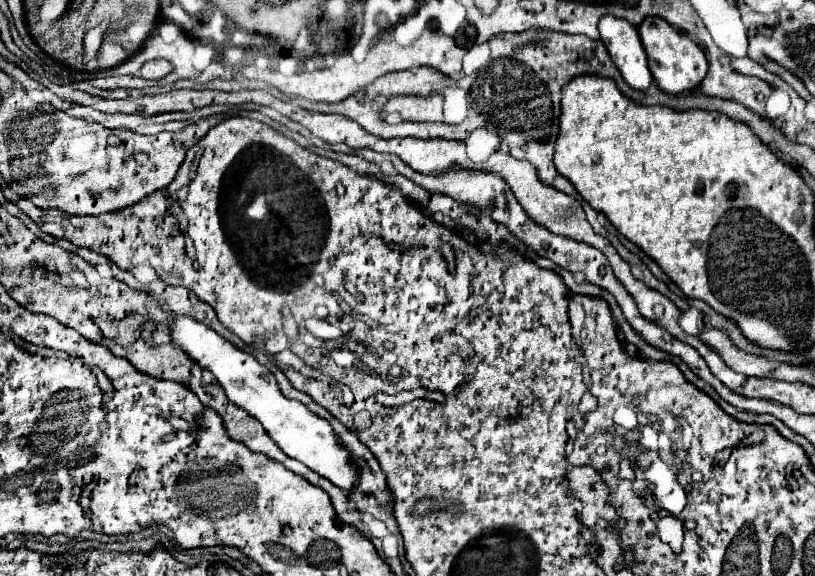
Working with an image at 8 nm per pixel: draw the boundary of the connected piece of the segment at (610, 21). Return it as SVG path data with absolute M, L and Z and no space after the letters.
M603 16L599 22L599 32L625 82L635 90L647 90L653 76L647 68L647 54L641 44L639 30L627 20Z

